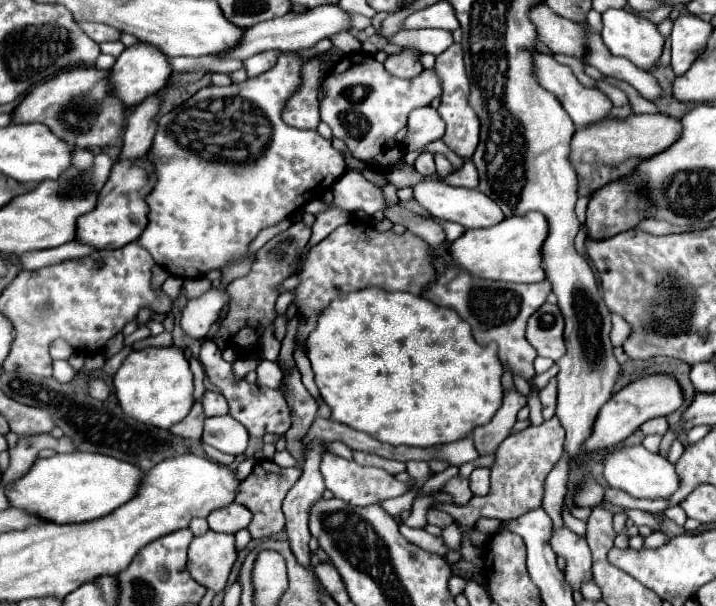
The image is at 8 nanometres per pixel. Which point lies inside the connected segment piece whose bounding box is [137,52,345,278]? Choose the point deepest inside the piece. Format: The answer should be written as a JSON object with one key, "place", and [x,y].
{"place":[227,166]}

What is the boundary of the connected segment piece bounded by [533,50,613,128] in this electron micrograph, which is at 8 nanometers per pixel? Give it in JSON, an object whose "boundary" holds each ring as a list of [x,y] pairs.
{"boundary":[[[535,50],[535,54],[533,54],[533,66],[535,66],[535,78],[537,78],[537,82],[539,82],[545,90],[549,90],[549,92],[553,92],[553,94],[557,96],[557,100],[559,100],[561,106],[567,110],[567,114],[571,116],[571,120],[573,120],[573,124],[575,124],[577,128],[585,128],[585,126],[589,126],[589,124],[599,122],[599,120],[607,114],[607,108],[613,108],[611,100],[609,100],[601,90],[583,86],[583,84],[573,76],[571,68],[559,64],[551,54],[541,54],[541,52]]]}

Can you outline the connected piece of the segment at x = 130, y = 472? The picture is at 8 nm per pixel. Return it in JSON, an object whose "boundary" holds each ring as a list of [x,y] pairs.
{"boundary":[[[69,452],[53,458],[39,458],[23,480],[17,480],[11,484],[11,488],[7,488],[7,498],[11,500],[11,506],[35,512],[35,516],[43,516],[43,520],[75,524],[111,514],[137,494],[135,490],[139,488],[141,480],[143,472],[129,462],[103,454]]]}

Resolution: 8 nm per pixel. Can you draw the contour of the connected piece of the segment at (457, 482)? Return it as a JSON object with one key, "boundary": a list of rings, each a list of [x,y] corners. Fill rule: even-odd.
{"boundary":[[[455,476],[453,480],[449,480],[449,482],[443,486],[443,492],[451,494],[451,496],[455,498],[455,504],[467,504],[467,502],[473,498],[467,480],[463,480],[463,478],[459,478],[459,476]]]}

